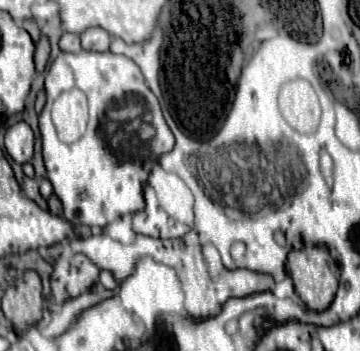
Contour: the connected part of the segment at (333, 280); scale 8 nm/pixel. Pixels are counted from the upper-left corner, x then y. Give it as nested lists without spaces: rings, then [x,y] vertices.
[[[308,246],[288,254],[288,272],[308,308],[324,310],[338,290],[338,264],[324,246]]]

